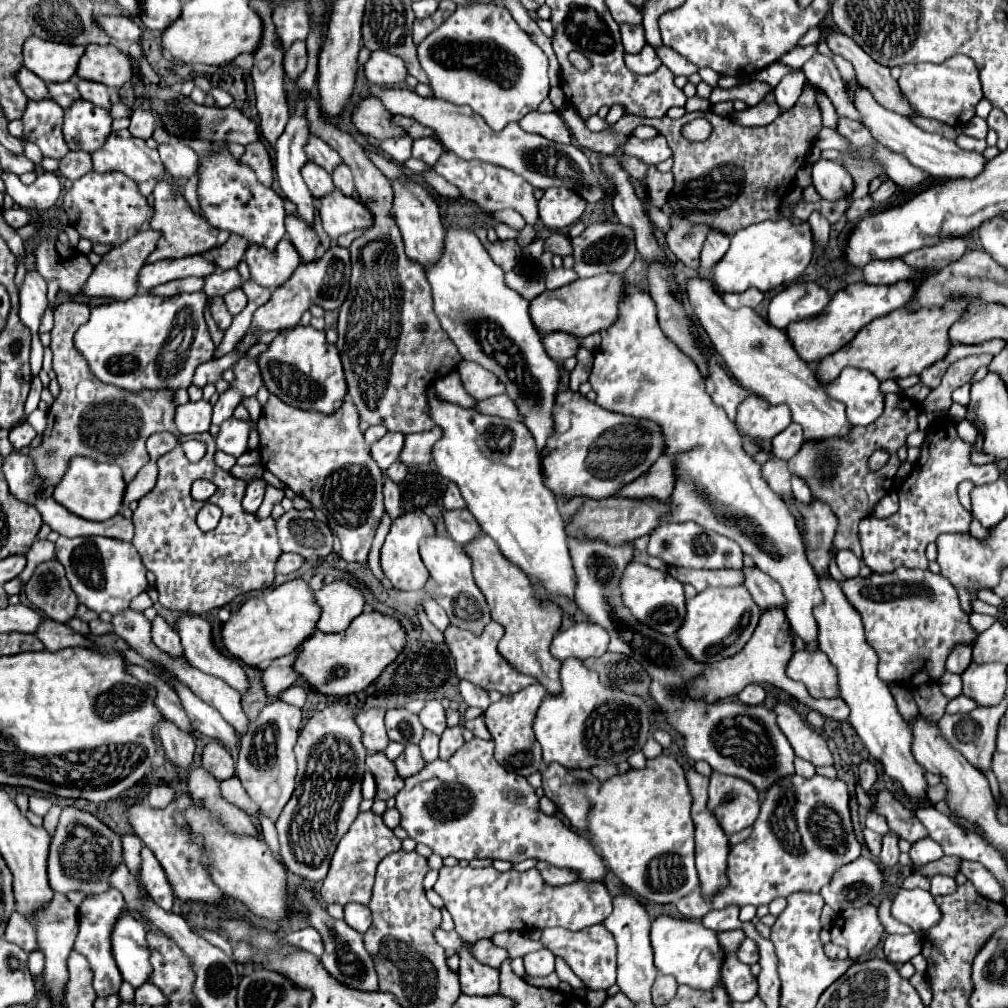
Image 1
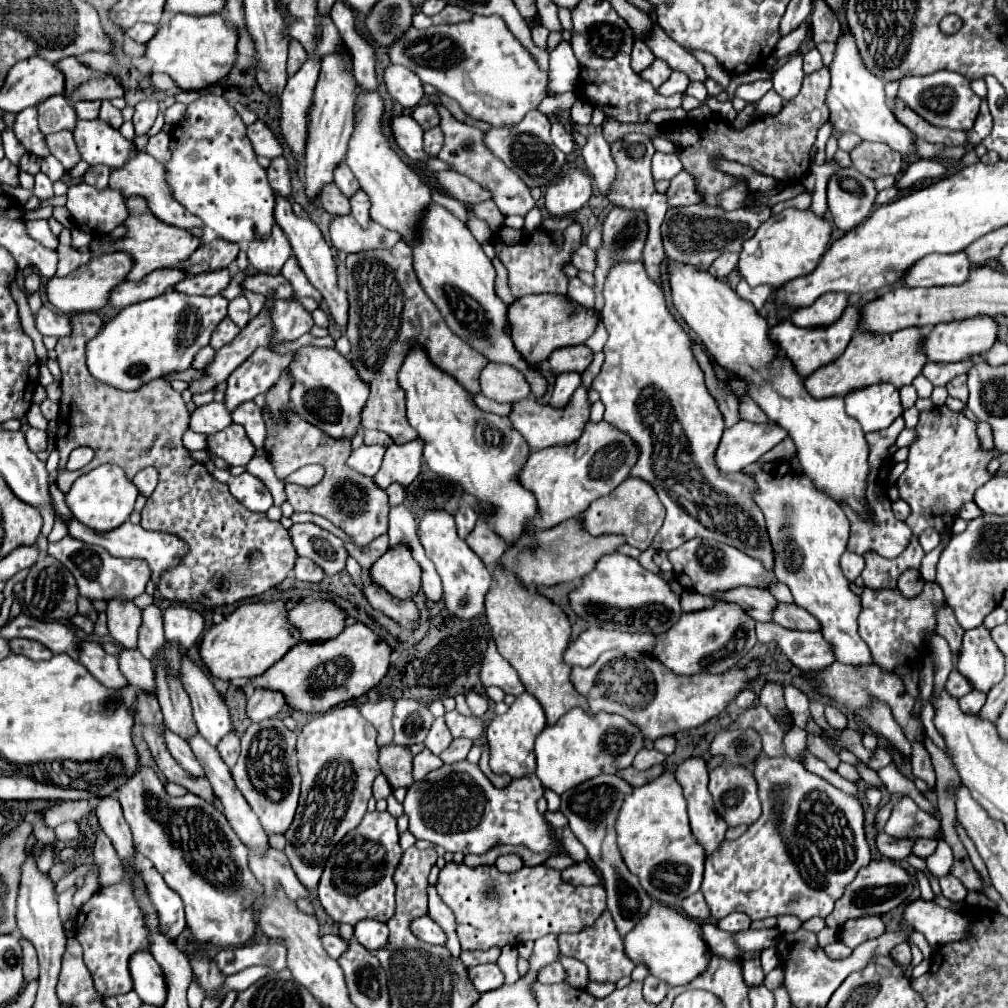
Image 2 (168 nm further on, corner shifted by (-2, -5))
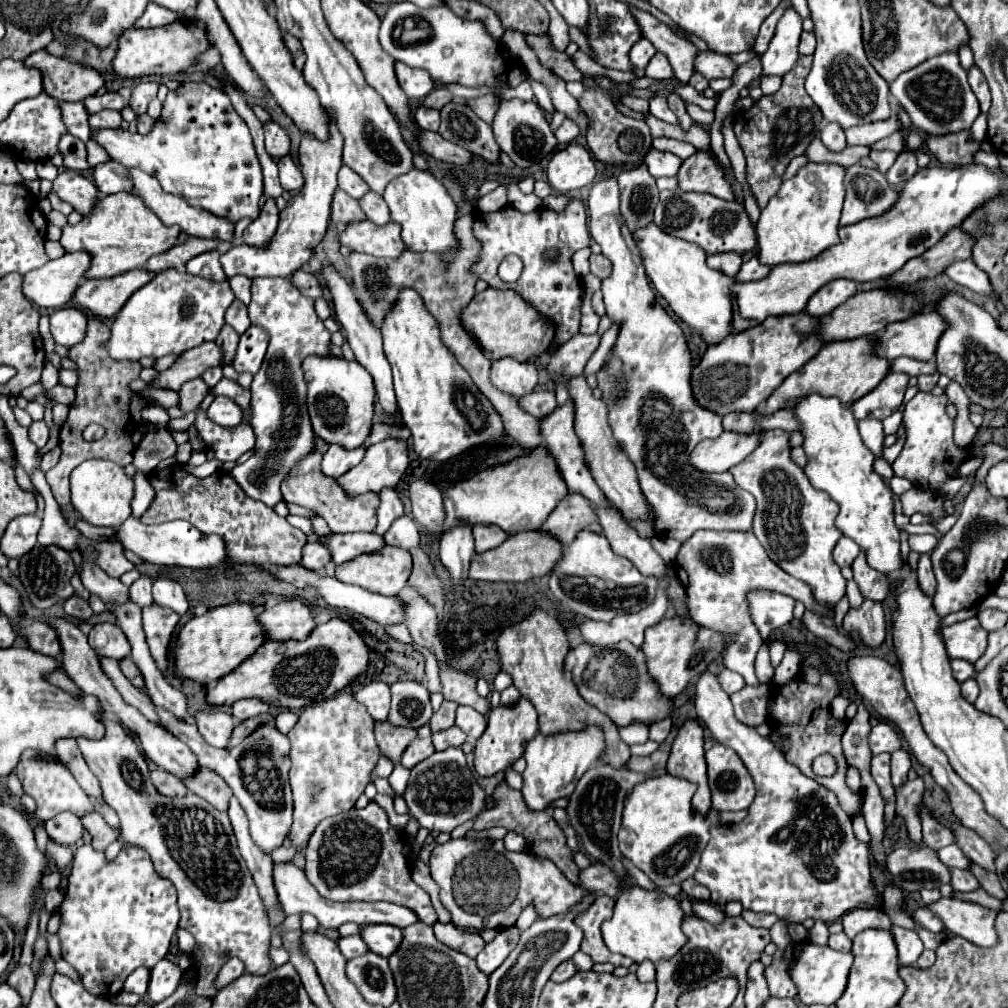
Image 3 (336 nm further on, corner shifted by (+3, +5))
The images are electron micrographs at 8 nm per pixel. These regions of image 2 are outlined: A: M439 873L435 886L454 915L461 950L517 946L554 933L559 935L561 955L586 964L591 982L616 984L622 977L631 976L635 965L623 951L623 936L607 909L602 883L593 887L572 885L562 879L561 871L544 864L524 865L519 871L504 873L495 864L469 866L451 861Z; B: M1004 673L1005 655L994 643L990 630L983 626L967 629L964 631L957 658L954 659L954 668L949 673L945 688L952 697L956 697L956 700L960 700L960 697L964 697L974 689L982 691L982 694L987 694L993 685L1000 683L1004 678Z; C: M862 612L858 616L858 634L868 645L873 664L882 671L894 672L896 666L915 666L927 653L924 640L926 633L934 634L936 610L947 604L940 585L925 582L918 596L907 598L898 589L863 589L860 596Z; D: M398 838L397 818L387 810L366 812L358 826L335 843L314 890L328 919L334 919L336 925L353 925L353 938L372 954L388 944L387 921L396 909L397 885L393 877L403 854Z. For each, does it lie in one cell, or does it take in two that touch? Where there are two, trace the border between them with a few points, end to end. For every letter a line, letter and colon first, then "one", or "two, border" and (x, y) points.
A: two, border (606, 907), (591, 923), (578, 931), (563, 932), (559, 935)
B: two, border (954, 668), (965, 678), (974, 688)
C: one
D: two, border (386, 923), (371, 918), (363, 918), (353, 926)

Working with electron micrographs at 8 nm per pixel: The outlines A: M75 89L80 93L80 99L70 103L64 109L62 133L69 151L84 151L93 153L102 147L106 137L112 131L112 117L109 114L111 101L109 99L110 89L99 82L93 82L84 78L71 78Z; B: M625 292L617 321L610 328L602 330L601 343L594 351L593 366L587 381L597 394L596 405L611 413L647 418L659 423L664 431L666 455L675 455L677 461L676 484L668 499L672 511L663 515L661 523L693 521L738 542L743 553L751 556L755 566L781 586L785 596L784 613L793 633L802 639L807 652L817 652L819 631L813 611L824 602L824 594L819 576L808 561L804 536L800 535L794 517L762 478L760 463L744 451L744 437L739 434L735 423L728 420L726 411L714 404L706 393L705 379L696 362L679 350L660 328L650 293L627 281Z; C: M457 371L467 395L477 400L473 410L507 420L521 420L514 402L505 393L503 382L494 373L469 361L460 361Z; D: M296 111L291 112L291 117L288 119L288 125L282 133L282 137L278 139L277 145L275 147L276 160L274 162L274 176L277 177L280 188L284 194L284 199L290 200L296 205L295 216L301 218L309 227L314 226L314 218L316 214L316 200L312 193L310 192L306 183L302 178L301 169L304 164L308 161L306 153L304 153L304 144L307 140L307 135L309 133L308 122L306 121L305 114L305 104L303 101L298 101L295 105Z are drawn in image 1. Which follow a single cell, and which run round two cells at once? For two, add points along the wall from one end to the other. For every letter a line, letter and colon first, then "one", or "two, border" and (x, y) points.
A: two, border (80, 97), (94, 104), (108, 110)
B: one
C: two, border (504, 393), (491, 395), (477, 401)
D: one

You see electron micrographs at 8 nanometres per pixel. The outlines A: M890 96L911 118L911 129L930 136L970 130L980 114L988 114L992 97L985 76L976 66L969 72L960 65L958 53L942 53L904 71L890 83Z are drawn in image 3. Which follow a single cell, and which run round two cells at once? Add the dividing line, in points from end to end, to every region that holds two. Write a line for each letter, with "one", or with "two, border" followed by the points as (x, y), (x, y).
A: two, border (968, 72), (967, 82), (976, 97), (980, 113)

